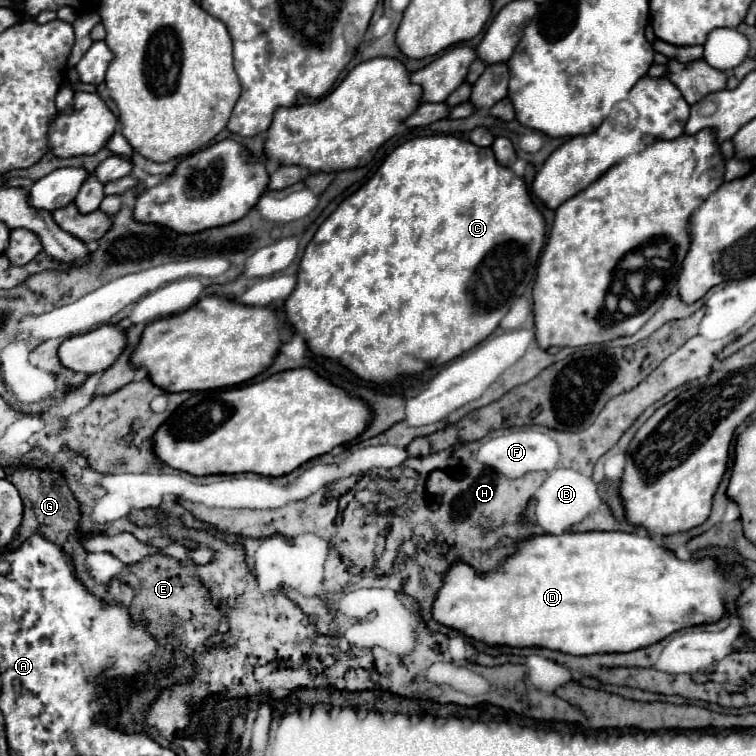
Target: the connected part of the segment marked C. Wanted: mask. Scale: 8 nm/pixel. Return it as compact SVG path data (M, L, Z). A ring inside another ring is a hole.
M455 136L413 138L413 140L407 140L405 144L397 146L397 148L387 156L387 160L379 166L379 170L373 174L373 178L371 178L367 184L363 184L355 194L351 194L347 200L343 200L343 202L339 204L339 208L319 226L317 234L313 236L313 240L309 242L309 246L305 248L305 254L303 254L303 258L301 258L299 272L297 272L297 286L295 286L295 290L291 292L291 296L285 300L285 316L287 316L287 322L289 322L289 326L293 328L293 332L299 334L299 336L307 342L307 348L309 348L313 354L339 362L341 366L345 366L349 372L353 372L353 374L355 374L357 378L361 378L361 380L367 380L367 382L373 382L373 384L379 384L379 386L393 386L393 384L399 382L401 378L415 376L415 374L421 374L421 372L427 370L427 368L447 364L447 362L451 362L453 358L459 358L461 354L473 350L479 342L483 342L483 340L499 326L499 322L503 320L503 316L509 312L511 304L527 290L531 278L535 276L535 266L537 266L537 260L539 260L539 254L541 254L543 244L545 244L545 218L541 216L541 212L539 212L539 210L535 208L535 204L531 202L531 196L529 196L529 192L527 192L527 186L525 186L523 178L517 178L517 176L511 172L511 168L501 166L501 164L495 160L491 148L479 148L479 146L471 144L471 142L459 140L459 138L455 138Z

